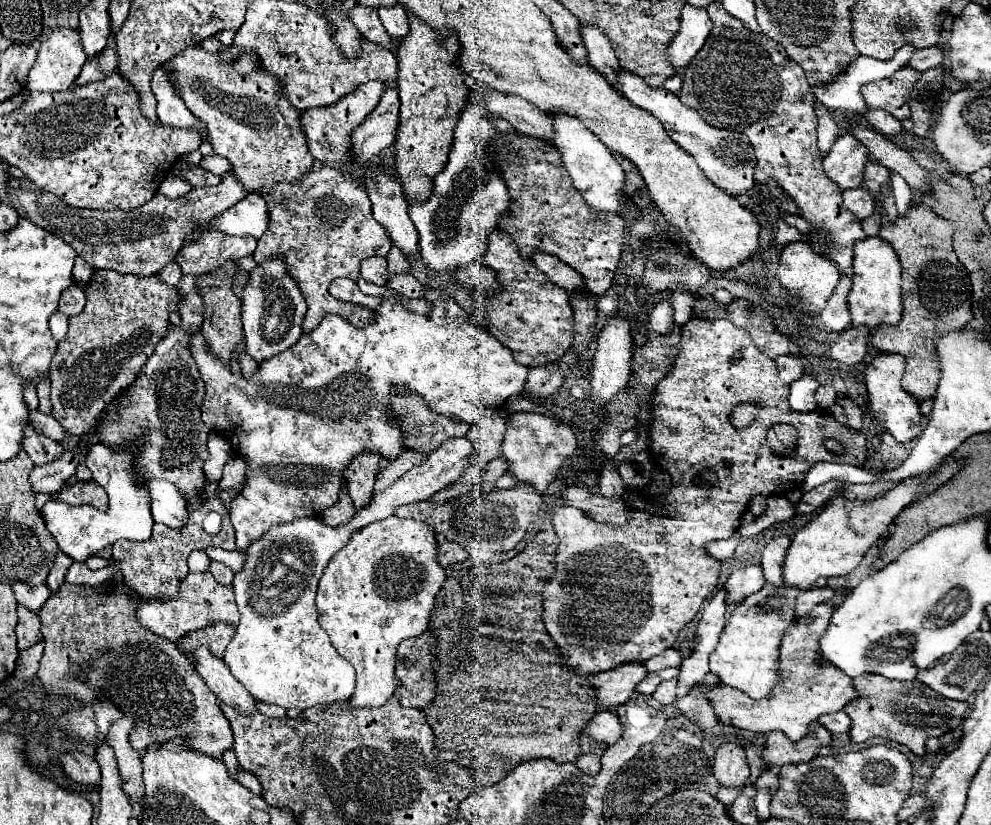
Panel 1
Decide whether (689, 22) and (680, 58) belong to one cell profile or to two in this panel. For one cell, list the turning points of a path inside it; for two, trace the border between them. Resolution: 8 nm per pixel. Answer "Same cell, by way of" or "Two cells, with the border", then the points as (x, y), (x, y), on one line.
Same cell, by way of (679, 53)

